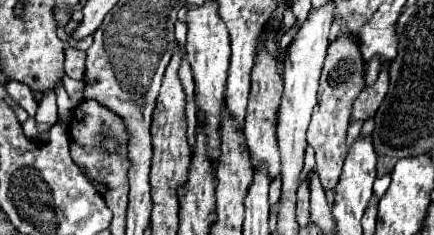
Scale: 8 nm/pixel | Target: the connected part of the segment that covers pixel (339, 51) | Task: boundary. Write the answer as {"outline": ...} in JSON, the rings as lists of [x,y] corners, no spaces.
{"outline":[[[343,31],[329,45],[325,67],[321,71],[317,105],[313,109],[311,125],[307,129],[307,143],[315,149],[317,173],[325,189],[335,189],[337,179],[341,175],[341,163],[345,161],[347,155],[347,127],[351,123],[353,101],[363,89],[365,89],[365,61],[361,59],[361,51],[357,51],[357,43],[353,43],[353,39],[349,39],[349,35],[345,35]]]}

